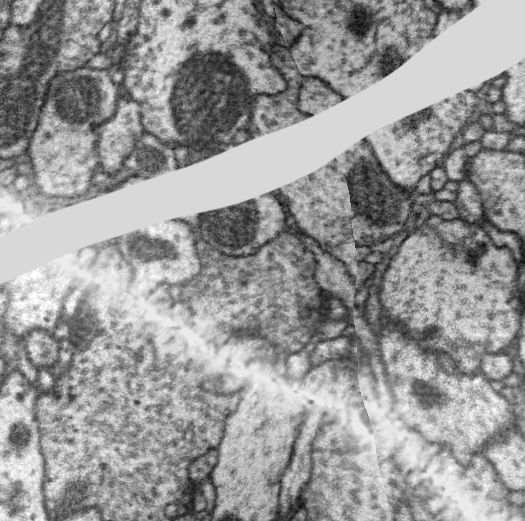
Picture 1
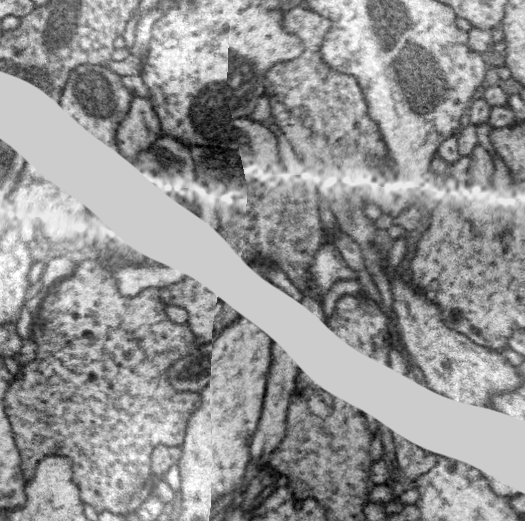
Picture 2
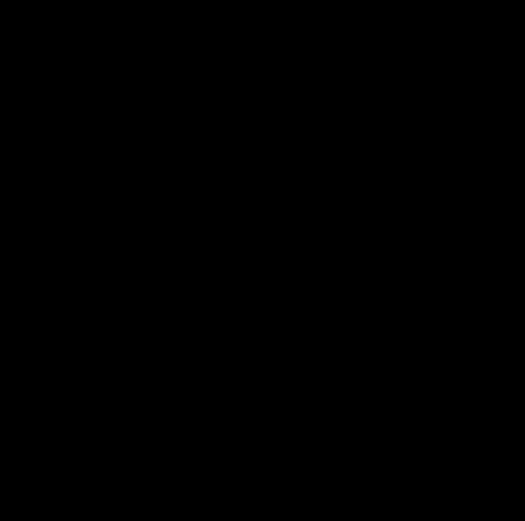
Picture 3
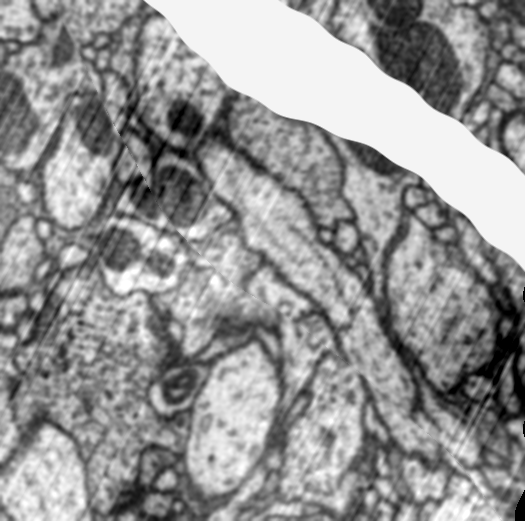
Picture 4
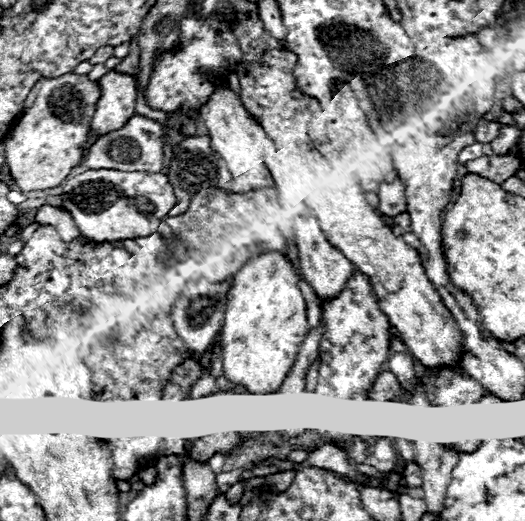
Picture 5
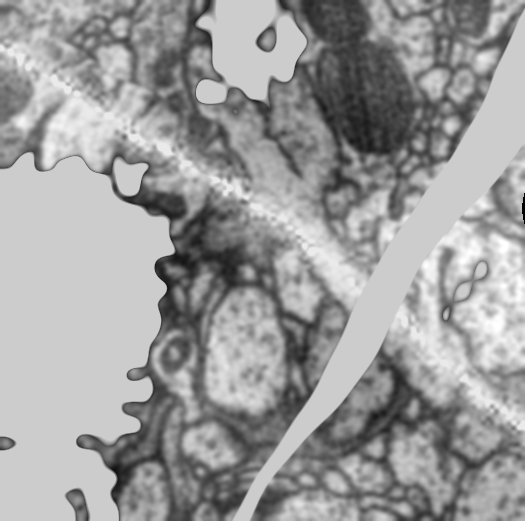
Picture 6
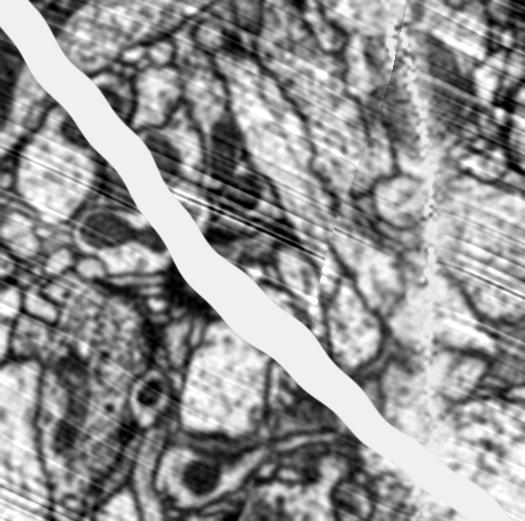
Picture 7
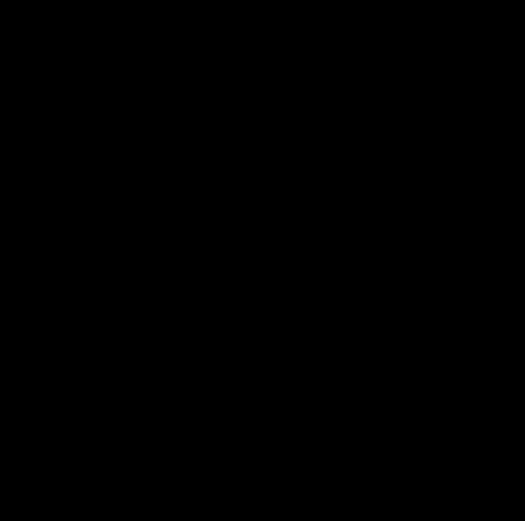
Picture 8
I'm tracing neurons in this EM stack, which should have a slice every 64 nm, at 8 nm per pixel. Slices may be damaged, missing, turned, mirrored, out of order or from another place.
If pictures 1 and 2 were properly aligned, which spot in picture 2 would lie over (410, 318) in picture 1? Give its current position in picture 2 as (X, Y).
(435, 302)

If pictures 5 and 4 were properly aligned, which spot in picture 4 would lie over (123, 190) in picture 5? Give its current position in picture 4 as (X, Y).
(142, 243)

